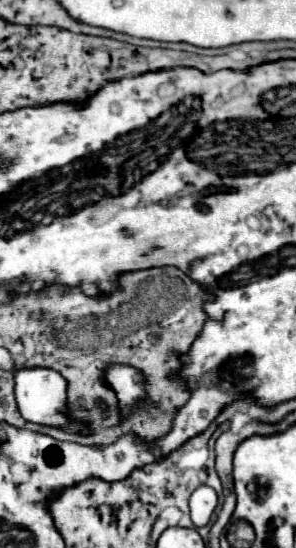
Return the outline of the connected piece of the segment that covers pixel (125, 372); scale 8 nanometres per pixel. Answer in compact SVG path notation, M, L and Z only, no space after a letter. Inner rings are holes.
M109 366L105 380L117 392L123 414L129 412L135 400L145 396L143 374L131 366Z

